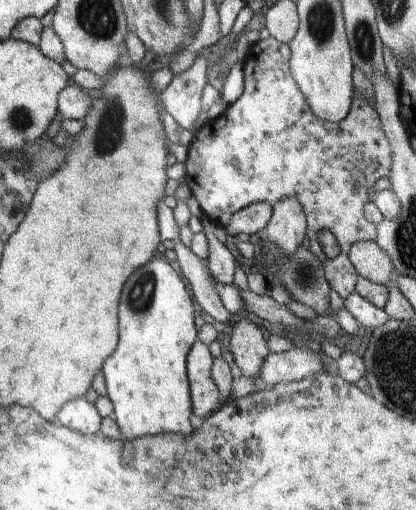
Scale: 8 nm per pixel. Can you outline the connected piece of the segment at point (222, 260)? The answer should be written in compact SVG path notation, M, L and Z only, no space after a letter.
M207 215L200 217L209 246L209 257L207 257L207 269L215 281L223 285L233 285L233 273L237 269L234 249L230 245L223 245L222 240L215 235L216 223L213 223Z

